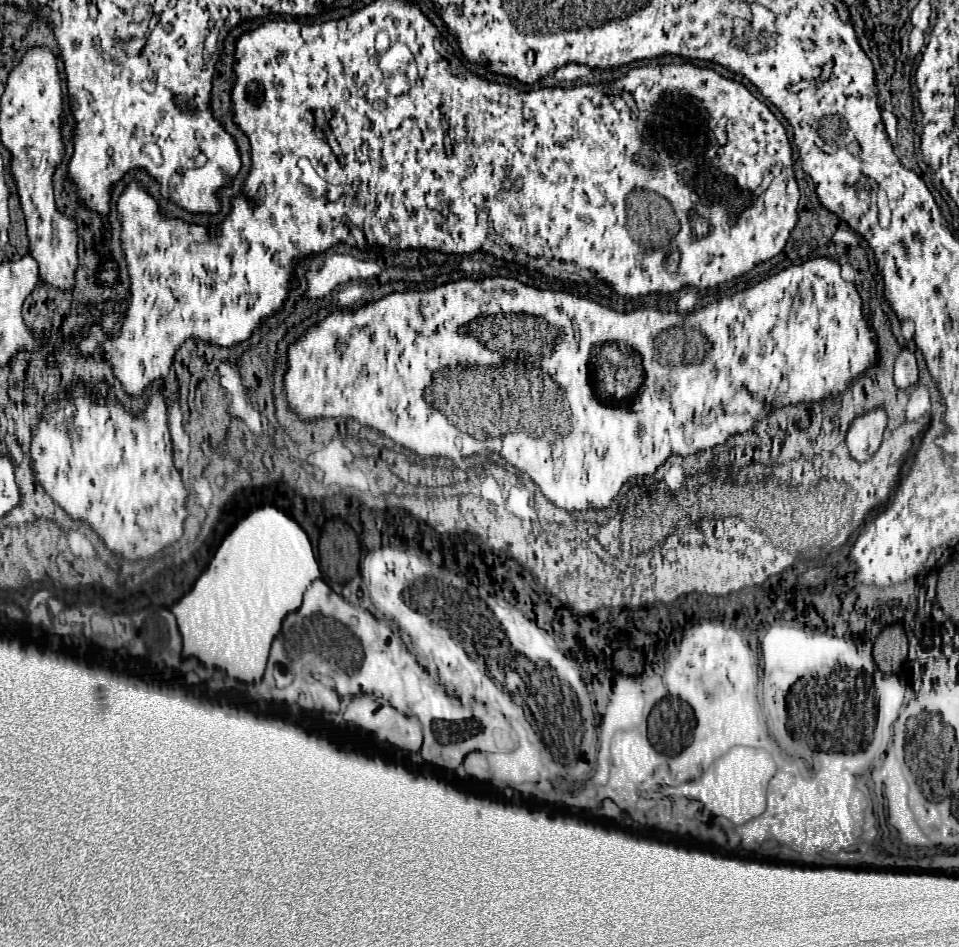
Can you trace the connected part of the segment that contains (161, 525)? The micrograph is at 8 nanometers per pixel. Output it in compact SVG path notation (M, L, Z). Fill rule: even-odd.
M100 384L94 400L90 400L88 392L80 386L70 390L70 398L74 400L74 418L56 426L56 422L50 422L50 418L44 416L32 436L30 454L38 482L74 520L90 524L106 548L120 558L148 558L174 544L182 536L182 524L188 516L188 492L172 462L172 442L162 394L154 392L140 416L132 416L114 400L108 400L104 384Z

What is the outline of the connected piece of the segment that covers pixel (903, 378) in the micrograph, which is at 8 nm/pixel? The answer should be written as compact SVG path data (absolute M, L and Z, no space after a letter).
M900 350L900 354L894 360L894 384L904 390L916 384L916 380L918 380L918 366L916 366L915 353L910 350Z

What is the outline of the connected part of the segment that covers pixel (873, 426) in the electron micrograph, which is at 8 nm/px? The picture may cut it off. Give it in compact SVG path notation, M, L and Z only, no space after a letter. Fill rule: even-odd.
M872 410L856 418L846 434L846 446L850 450L850 456L858 462L866 462L880 448L886 424L886 410Z

